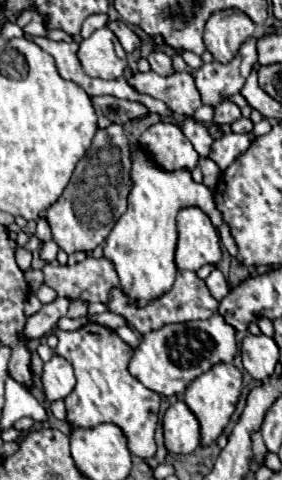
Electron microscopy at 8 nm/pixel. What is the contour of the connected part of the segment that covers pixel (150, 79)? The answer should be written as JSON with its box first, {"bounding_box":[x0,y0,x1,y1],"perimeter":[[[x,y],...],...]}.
{"bounding_box":[127,70,201,116],"perimeter":[[[153,70],[135,72],[127,78],[127,82],[139,94],[149,94],[163,100],[179,116],[193,116],[193,112],[201,106],[199,90],[195,88],[193,76],[187,72],[175,72],[167,78],[155,74]]]}

